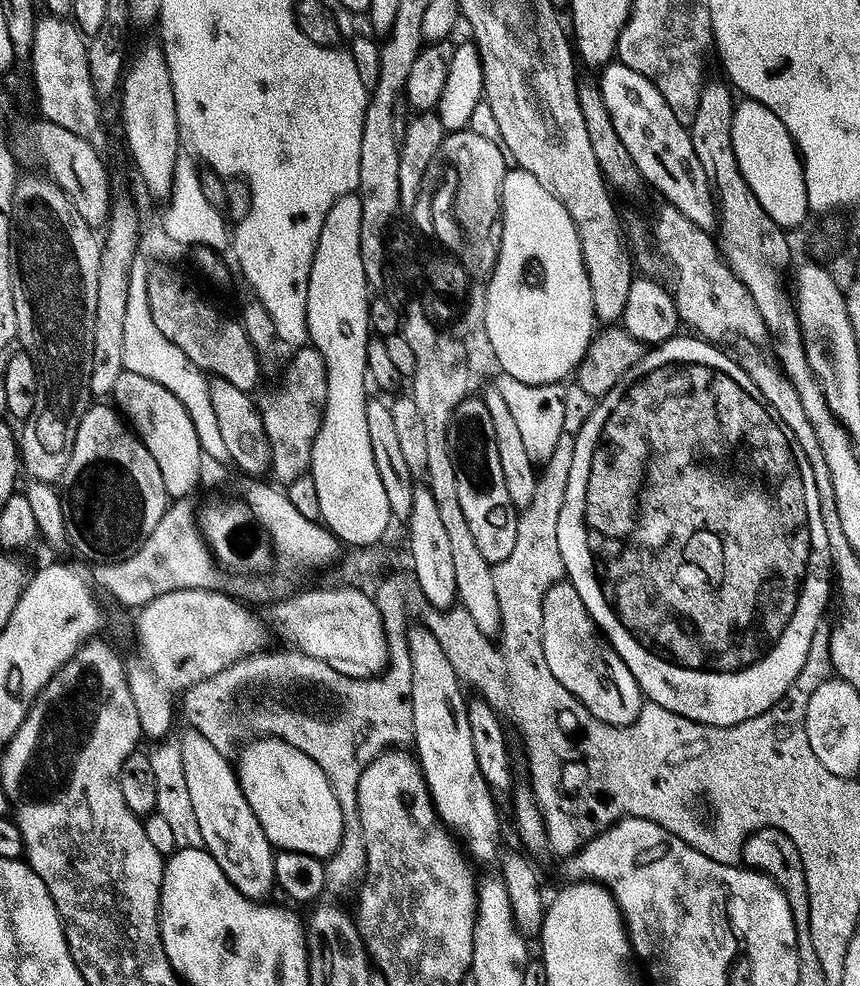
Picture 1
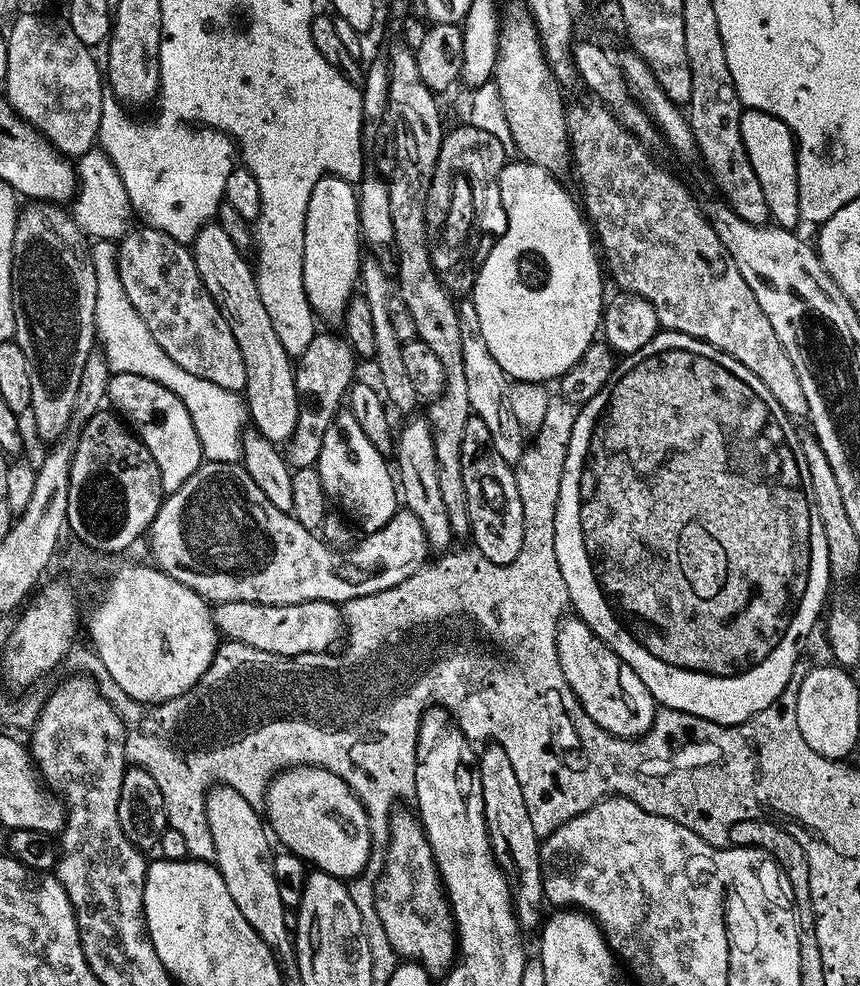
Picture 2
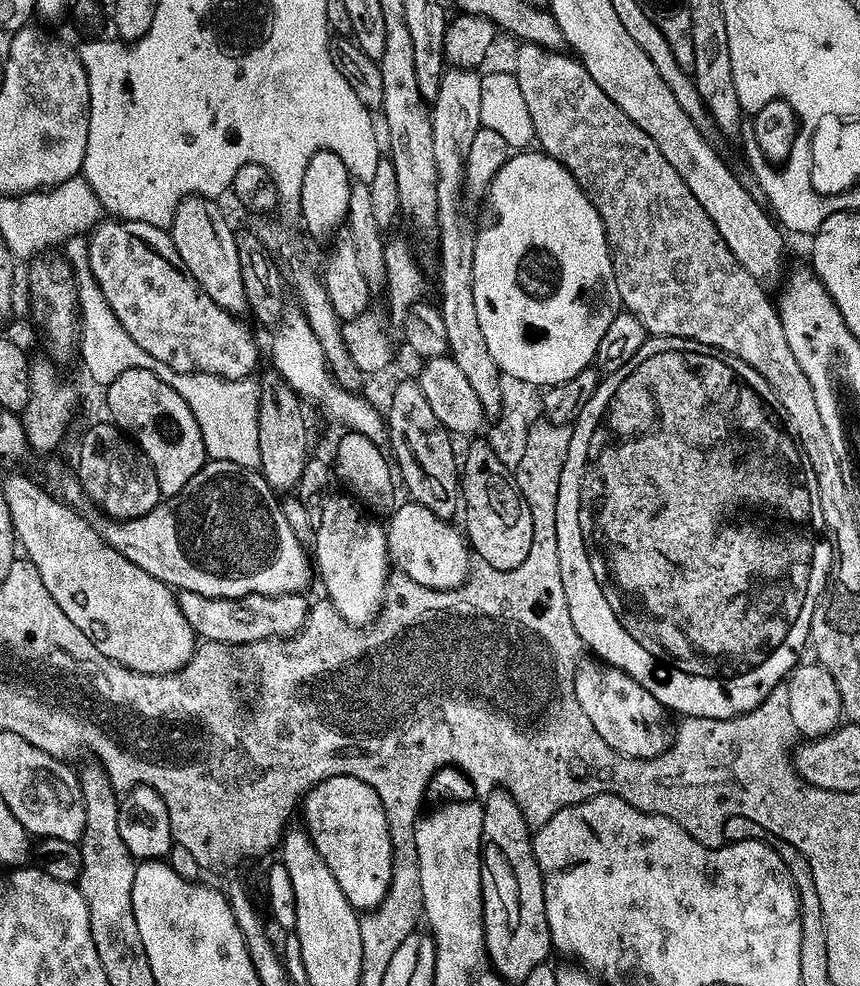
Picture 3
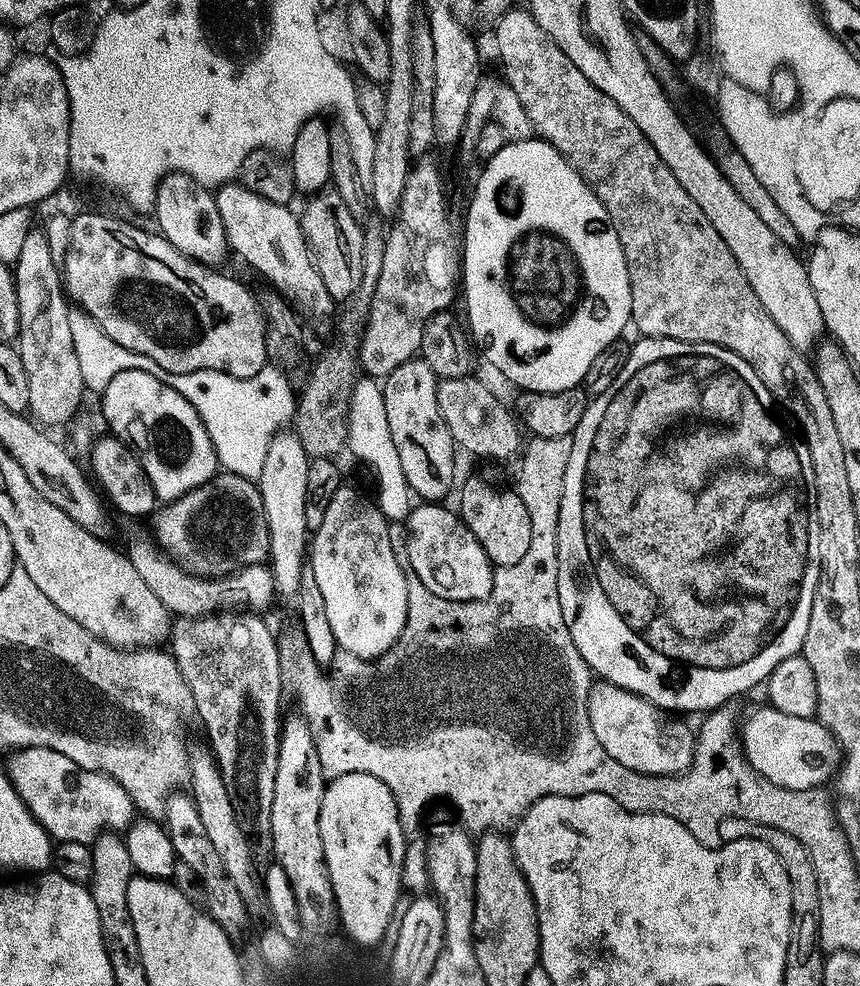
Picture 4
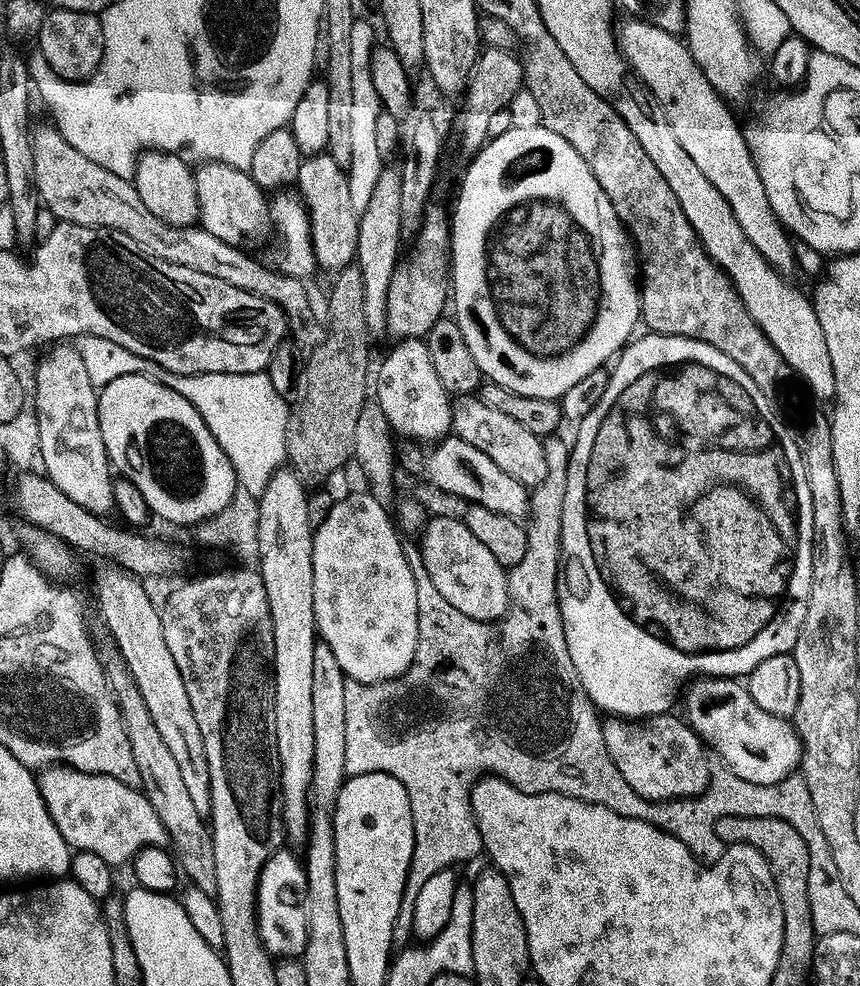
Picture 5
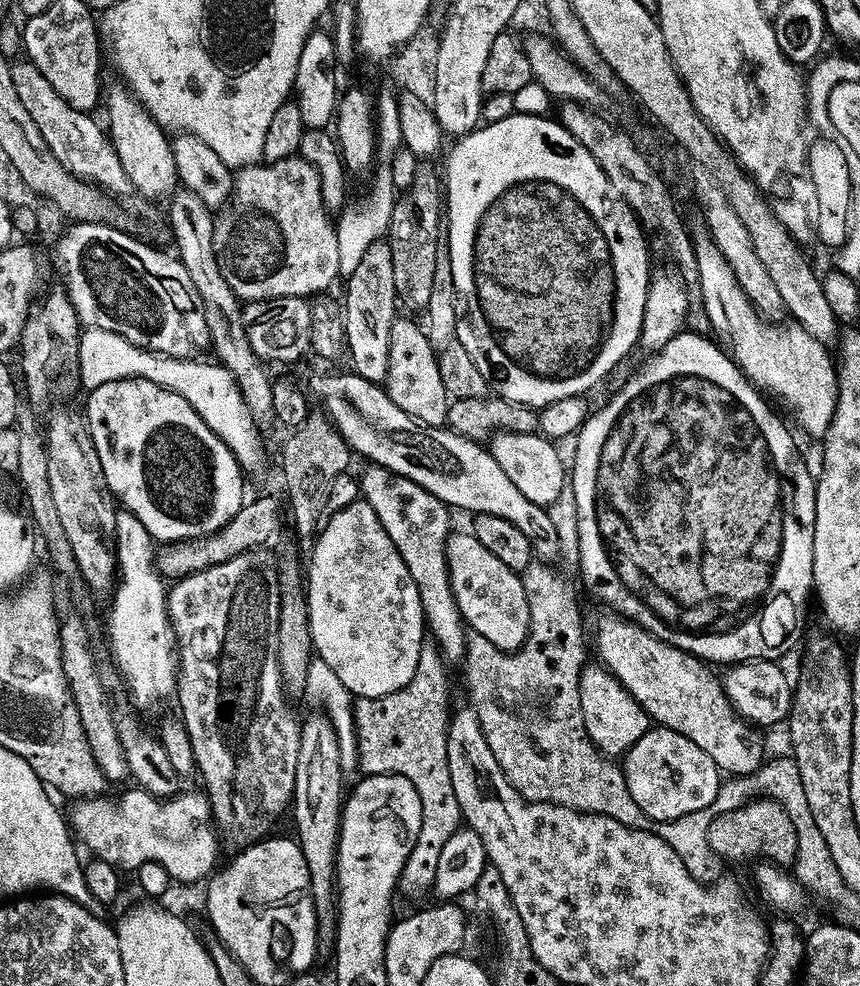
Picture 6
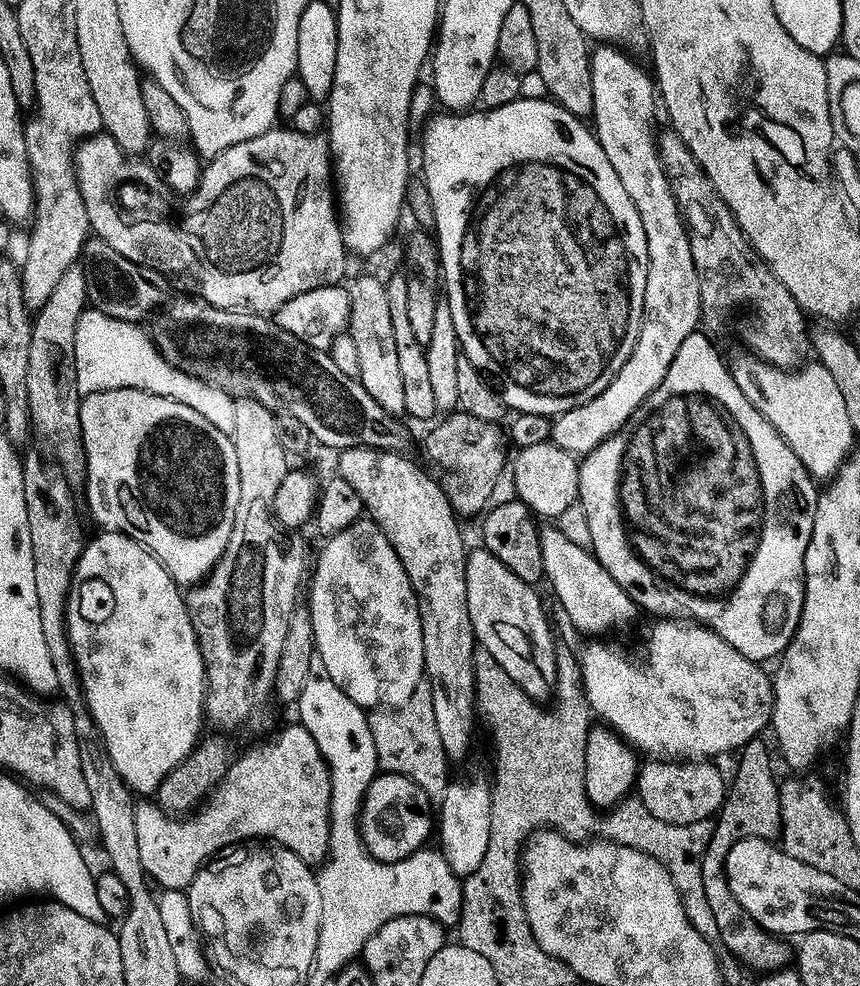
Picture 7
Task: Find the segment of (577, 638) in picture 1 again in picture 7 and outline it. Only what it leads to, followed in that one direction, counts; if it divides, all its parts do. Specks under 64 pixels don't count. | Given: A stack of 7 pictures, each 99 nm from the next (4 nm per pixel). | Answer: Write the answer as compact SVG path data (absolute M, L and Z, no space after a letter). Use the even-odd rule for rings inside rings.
M652 758L644 763L639 765L634 788L654 818L662 818L662 822L671 824L689 824L715 817L719 812L726 795L726 776L724 780L723 774L712 765L715 763L704 758L696 758L691 762Z

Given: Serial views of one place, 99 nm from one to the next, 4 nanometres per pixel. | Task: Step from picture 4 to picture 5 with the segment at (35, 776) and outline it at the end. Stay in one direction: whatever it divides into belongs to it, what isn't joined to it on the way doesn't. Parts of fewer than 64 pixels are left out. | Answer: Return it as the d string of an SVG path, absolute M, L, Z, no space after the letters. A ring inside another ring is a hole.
M61 763L45 767L38 783L58 834L75 851L90 850L90 854L106 858L108 864L119 866L127 865L143 848L168 844L162 818L154 814L154 806L150 806L139 787L123 784L113 776L79 772Z

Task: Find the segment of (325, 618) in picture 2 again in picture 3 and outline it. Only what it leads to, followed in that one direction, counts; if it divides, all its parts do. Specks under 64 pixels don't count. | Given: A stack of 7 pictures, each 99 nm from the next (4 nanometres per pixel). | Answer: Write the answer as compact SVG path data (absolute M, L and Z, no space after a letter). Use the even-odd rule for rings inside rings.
M180 592L176 601L186 622L190 622L190 626L201 641L213 640L233 646L245 646L254 644L258 640L295 636L304 627L304 621L308 619L310 611L309 601L304 601L304 598L300 594L286 594L285 596L243 596L237 600L231 600L230 598L206 598L202 594L193 592Z

